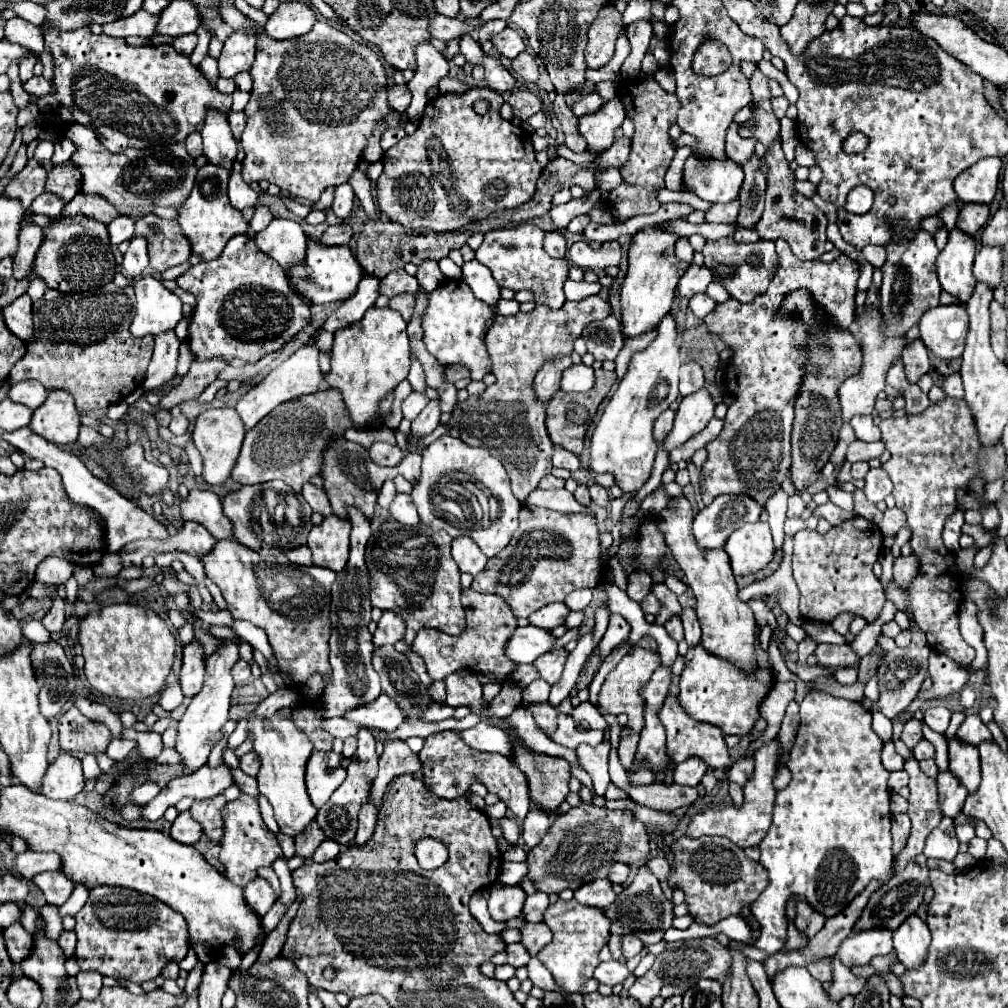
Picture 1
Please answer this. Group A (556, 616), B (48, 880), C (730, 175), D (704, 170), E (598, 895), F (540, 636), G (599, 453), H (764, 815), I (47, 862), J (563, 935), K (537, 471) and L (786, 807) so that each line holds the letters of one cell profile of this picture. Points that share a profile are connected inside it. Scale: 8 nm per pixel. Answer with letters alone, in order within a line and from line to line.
A
B
C D
E
F
G
H
I
J
K
L

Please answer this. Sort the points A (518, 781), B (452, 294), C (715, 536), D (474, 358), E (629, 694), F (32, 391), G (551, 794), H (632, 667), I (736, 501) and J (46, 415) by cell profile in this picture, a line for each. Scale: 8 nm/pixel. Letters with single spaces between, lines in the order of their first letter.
A
B D
C I
E H
F
G
J

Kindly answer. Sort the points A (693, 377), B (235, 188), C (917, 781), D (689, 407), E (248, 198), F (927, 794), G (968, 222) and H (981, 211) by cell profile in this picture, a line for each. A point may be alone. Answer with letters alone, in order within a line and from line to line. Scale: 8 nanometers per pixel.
A
B E
C F
D
G H

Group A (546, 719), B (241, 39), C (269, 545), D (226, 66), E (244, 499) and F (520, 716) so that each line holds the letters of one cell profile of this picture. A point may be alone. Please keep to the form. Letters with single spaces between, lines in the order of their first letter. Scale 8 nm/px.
A
B D
C E
F

